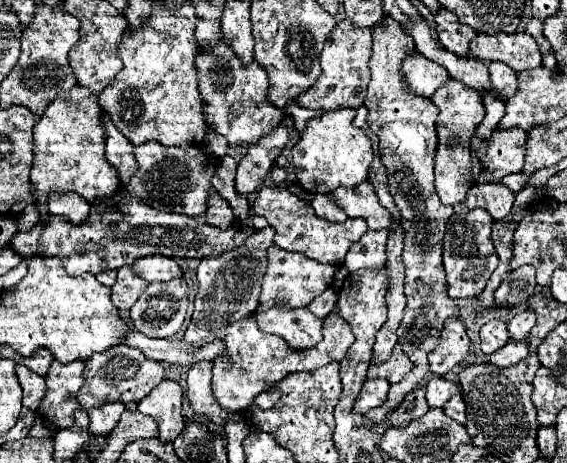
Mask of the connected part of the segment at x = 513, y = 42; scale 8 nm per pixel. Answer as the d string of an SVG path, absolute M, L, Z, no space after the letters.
M500 33L500 35L476 35L470 43L472 57L480 61L502 61L514 71L530 71L542 65L538 43L528 33Z

